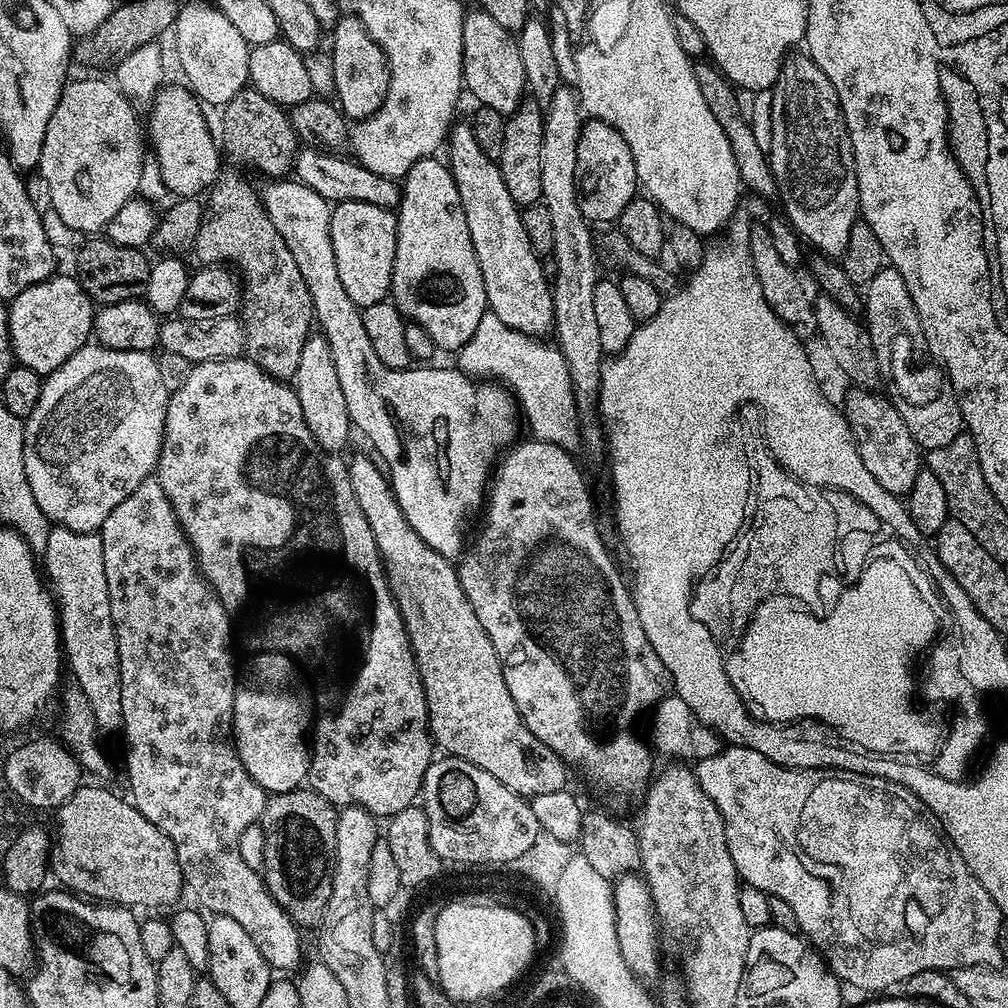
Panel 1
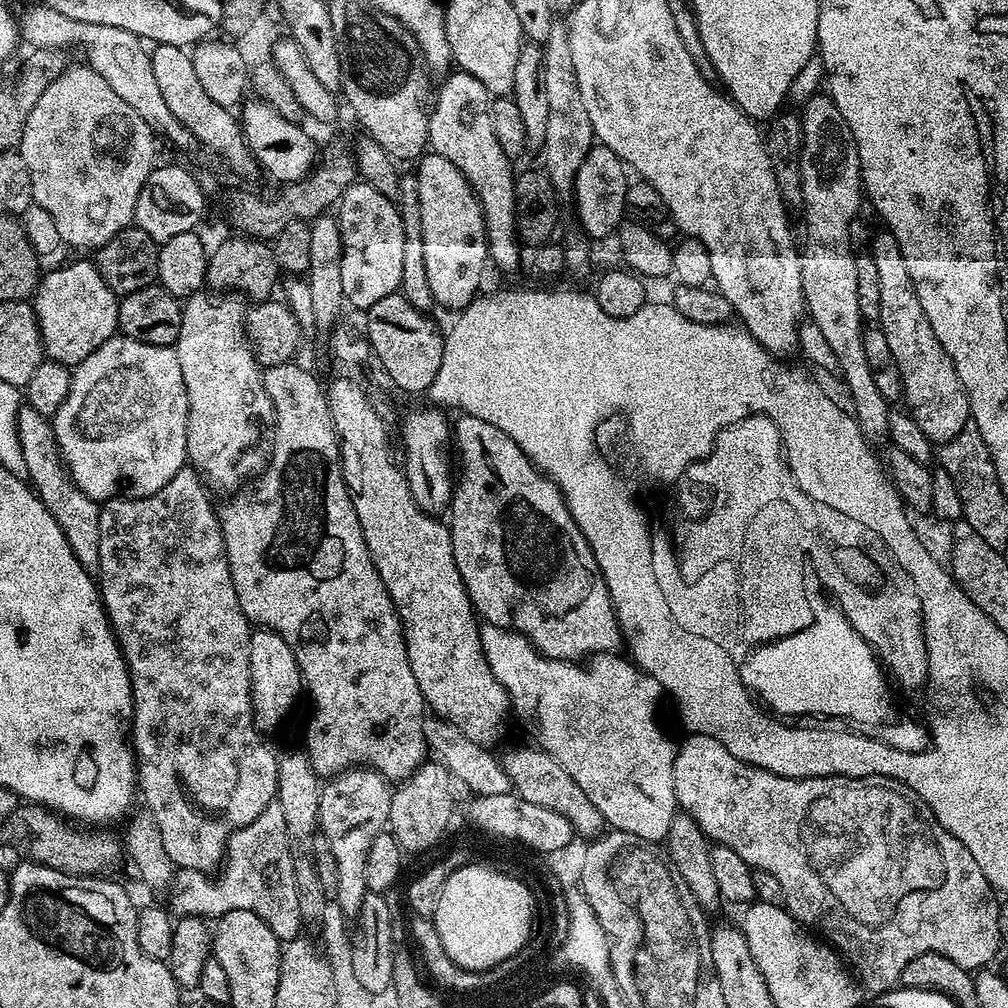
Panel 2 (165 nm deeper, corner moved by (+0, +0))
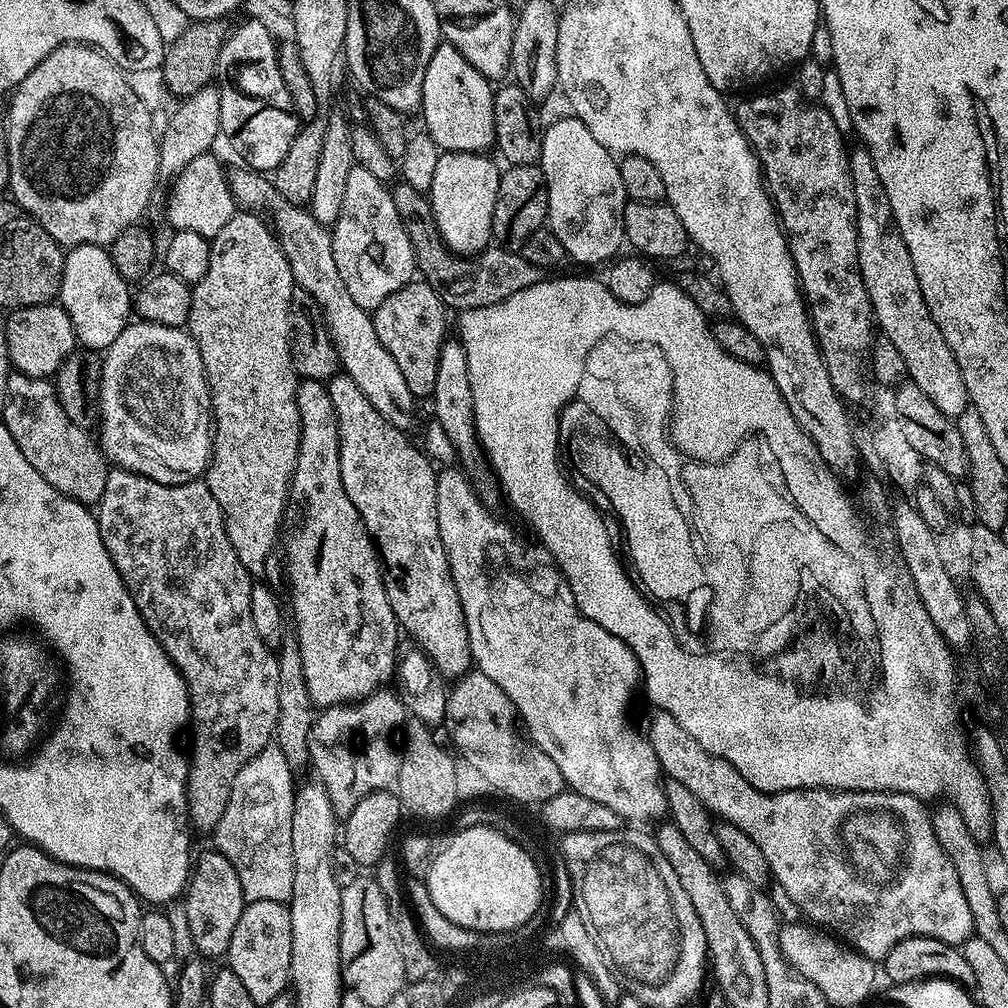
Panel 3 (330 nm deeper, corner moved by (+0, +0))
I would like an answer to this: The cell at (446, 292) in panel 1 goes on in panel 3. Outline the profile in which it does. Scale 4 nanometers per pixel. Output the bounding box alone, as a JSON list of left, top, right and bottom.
[430,151,501,257]

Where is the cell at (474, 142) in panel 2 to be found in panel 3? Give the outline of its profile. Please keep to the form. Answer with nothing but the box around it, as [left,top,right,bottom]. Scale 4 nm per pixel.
[419,42,496,153]

